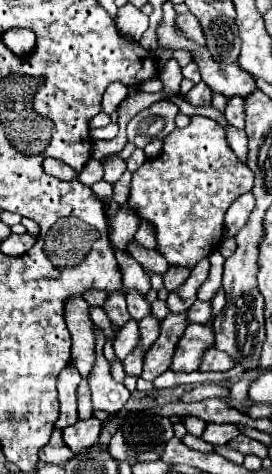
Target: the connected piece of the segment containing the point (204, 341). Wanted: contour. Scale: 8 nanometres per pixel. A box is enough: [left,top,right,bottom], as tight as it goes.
[171,324,215,372]

